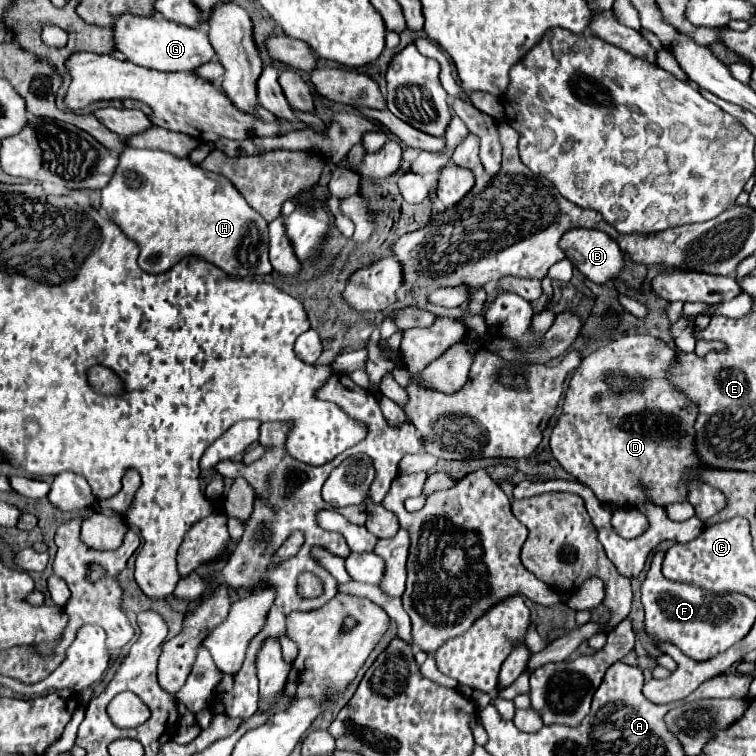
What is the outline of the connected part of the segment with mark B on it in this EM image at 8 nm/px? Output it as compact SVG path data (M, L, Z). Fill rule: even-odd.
M570 229L560 239L566 259L594 283L606 283L622 269L622 251L614 239L596 229Z

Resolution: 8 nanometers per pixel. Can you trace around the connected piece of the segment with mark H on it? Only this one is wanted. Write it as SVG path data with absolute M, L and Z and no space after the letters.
M124 149L120 163L110 183L102 189L102 207L108 217L140 247L138 265L148 273L164 273L186 255L200 255L228 275L256 277L272 273L268 261L268 223L252 209L240 191L222 175L194 165L190 159L180 159L166 151Z

